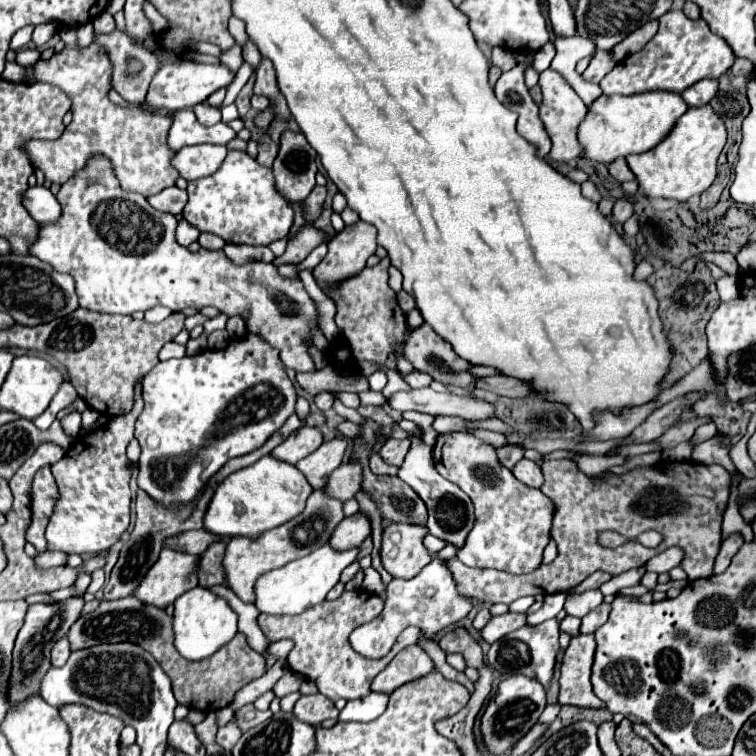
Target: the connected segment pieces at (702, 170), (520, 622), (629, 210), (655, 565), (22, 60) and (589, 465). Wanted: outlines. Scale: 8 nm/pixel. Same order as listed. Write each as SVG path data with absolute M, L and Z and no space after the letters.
M711 106L689 108L661 144L649 152L627 156L627 162L647 198L661 196L685 202L687 198L705 192L713 184L717 176L717 158L725 146L725 140L725 124Z
M507 612L503 616L493 616L489 620L489 624L481 630L481 638L489 644L493 644L495 640L503 638L505 634L513 632L513 630L519 630L527 626L527 616L525 614L515 614L515 612Z
M617 200L615 206L613 206L613 218L615 218L615 222L623 224L623 222L627 222L631 216L633 216L633 206L631 206L631 202L627 202L627 200Z
M671 548L671 550L665 550L665 552L661 552L661 554L657 554L657 556L653 556L647 564L645 564L645 568L647 570L653 570L653 572L657 572L657 574L661 574L661 572L669 572L671 568L675 568L679 562L681 562L681 548Z
M25 48L25 50L21 50L21 52L17 52L17 62L19 64L23 64L23 66L29 66L29 64L33 64L33 62L37 62L39 60L39 50L29 50L29 48Z
M575 456L573 460L579 464L579 468L585 474L599 474L603 470L609 470L611 466L623 465L626 458L624 456Z

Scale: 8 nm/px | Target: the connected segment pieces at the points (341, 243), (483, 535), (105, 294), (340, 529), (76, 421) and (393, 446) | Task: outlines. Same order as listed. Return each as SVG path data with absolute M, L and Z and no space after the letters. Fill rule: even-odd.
M357 222L353 226L345 226L343 232L339 232L333 240L329 240L329 252L327 256L315 266L313 270L313 278L317 282L317 286L329 294L333 292L339 282L347 280L347 278L353 278L355 274L359 274L363 268L365 268L365 262L371 254L375 254L375 248L377 248L377 234L375 234L375 226L367 224L367 222Z
M465 432L439 434L435 446L437 472L457 484L475 506L475 526L457 558L471 568L495 568L509 574L533 572L543 562L555 504L537 488L519 482L495 454L495 448Z
M99 154L87 162L87 170L79 170L71 182L61 186L57 200L63 206L63 214L55 224L41 226L39 240L35 246L31 246L31 254L51 264L57 272L67 272L75 278L81 308L131 316L133 312L147 312L153 306L167 306L173 312L183 308L215 306L229 316L241 314L247 320L251 332L261 334L261 338L279 350L287 368L293 368L295 372L316 370L315 362L307 354L305 340L311 340L309 326L317 324L317 312L299 278L281 278L273 262L249 260L245 264L235 264L225 256L223 250L199 248L199 252L191 252L187 246L181 246L175 240L175 216L155 210L147 198L139 194L123 192L115 172L111 170L111 162L107 162L107 158L99 158Z
M357 512L349 518L343 518L337 528L333 530L329 538L329 546L335 546L335 550L351 550L359 548L361 542L371 534L371 524L365 514Z
M69 412L63 420L61 420L61 424L63 424L63 430L69 434L69 436L77 436L77 432L79 432L79 428L81 428L81 412Z
M389 438L381 450L379 450L379 456L387 462L387 464L395 464L395 466L401 466L403 464L403 458L409 450L409 440L395 440L395 438Z

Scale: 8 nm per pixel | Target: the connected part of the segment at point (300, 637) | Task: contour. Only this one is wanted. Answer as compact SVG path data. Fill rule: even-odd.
M345 590L337 600L325 600L319 606L307 608L303 614L297 616L259 616L259 626L265 632L269 642L277 642L283 638L289 638L295 642L293 650L287 656L289 668L295 674L301 674L307 680L313 680L323 696L337 702L339 698L355 700L367 696L371 690L371 680L393 660L397 652L401 652L405 646L417 644L419 640L419 628L409 626L399 634L395 646L389 650L387 656L379 660L363 658L359 652L355 652L349 644L349 634L359 628L361 624L367 624L375 620L383 610L383 602L379 596L363 590Z

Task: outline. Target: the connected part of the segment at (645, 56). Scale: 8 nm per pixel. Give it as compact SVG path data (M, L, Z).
M669 10L659 18L659 30L647 46L623 62L619 62L603 80L603 94L641 94L651 90L665 90L681 94L685 88L693 86L703 78L719 78L731 68L735 60L729 44L711 32L709 24L699 20L689 20L681 10Z

